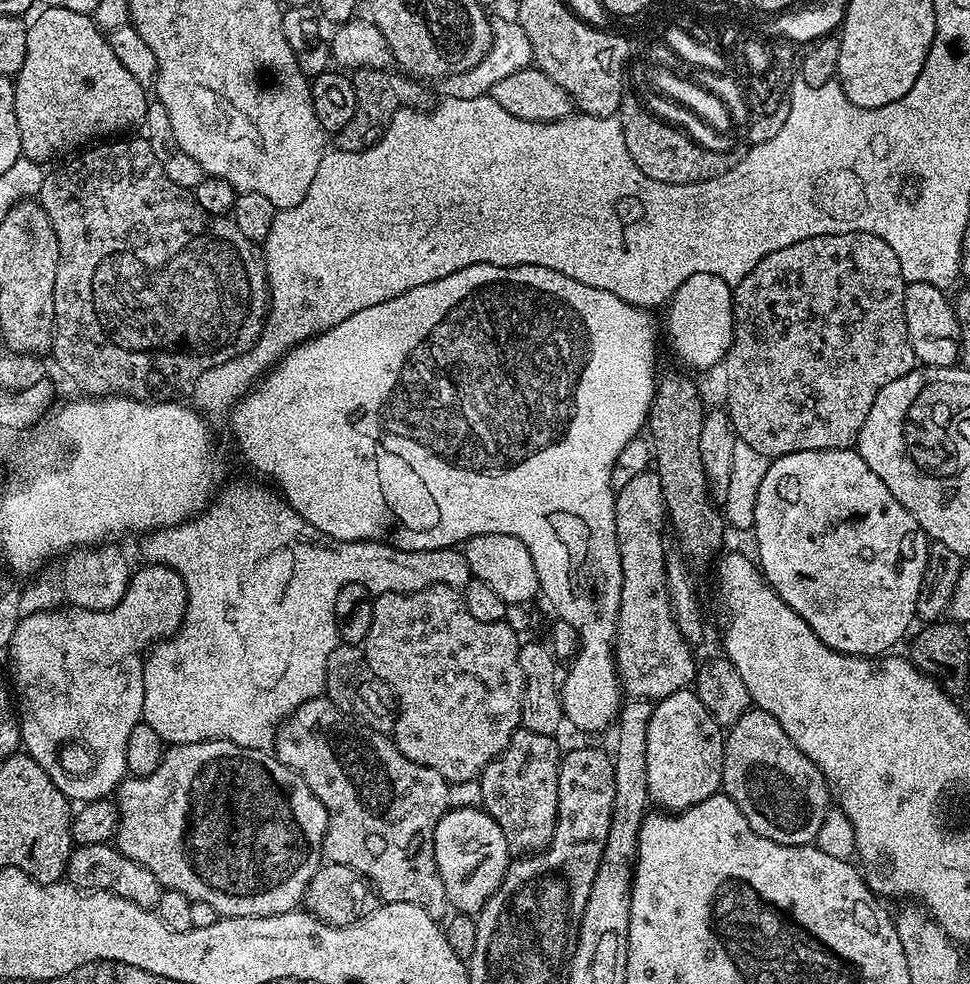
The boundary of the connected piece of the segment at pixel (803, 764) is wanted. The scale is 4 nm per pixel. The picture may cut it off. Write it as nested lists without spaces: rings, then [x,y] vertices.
[[[753,706],[727,729],[722,778],[723,795],[730,797],[734,806],[742,810],[746,822],[750,822],[750,830],[762,838],[770,838],[770,842],[779,844],[812,844],[818,830],[822,830],[822,822],[830,807],[828,784],[818,766],[814,766],[814,762],[810,762],[810,758],[806,758],[794,742],[790,742],[790,734],[786,734],[786,730],[782,730],[782,726],[773,716],[766,714],[766,710]]]

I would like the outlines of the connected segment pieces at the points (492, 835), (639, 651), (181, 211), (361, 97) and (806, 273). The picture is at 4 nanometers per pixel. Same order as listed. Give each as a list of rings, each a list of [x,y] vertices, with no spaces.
[[[483,807],[449,808],[434,830],[434,862],[446,886],[449,905],[460,914],[476,914],[500,889],[508,872],[510,853],[502,829]]]
[[[648,469],[625,486],[617,489],[615,498],[615,536],[622,562],[622,598],[619,602],[619,618],[616,627],[616,642],[613,656],[616,672],[619,674],[621,691],[629,699],[664,699],[670,693],[687,689],[696,677],[698,662],[693,658],[691,645],[681,638],[681,632],[673,620],[670,610],[669,594],[665,582],[666,543],[662,532],[666,530],[664,499],[662,498],[661,479],[654,470]]]
[[[116,138],[111,142],[100,142],[95,146],[88,146],[79,153],[77,160],[72,160],[69,164],[64,164],[61,168],[56,168],[47,173],[40,187],[40,195],[38,203],[46,210],[46,214],[50,218],[50,226],[54,226],[54,234],[58,238],[58,250],[60,257],[58,258],[58,270],[54,278],[54,318],[56,319],[56,327],[52,334],[52,347],[50,356],[56,359],[56,364],[81,388],[81,393],[87,394],[92,398],[103,398],[105,396],[128,396],[131,400],[143,400],[145,402],[155,402],[157,400],[172,400],[179,392],[187,393],[189,389],[196,385],[198,378],[202,378],[202,374],[206,374],[206,370],[214,370],[214,366],[222,366],[222,362],[230,362],[234,358],[238,358],[242,354],[246,354],[246,350],[250,350],[258,342],[258,338],[264,329],[264,317],[268,315],[268,275],[266,274],[266,262],[264,261],[264,250],[259,244],[252,243],[250,238],[246,238],[246,234],[242,234],[242,230],[238,230],[238,226],[226,216],[215,216],[214,214],[206,214],[206,210],[202,210],[202,206],[198,206],[195,195],[189,189],[178,186],[174,182],[170,182],[170,177],[166,175],[166,170],[162,170],[162,162],[158,162],[158,157],[154,155],[154,150],[150,150],[150,142],[143,138],[137,140],[128,140],[132,138]]]
[[[358,68],[351,73],[352,85],[356,91],[356,109],[354,118],[342,126],[342,130],[335,133],[335,147],[342,152],[364,152],[372,147],[383,136],[390,126],[394,114],[403,108],[419,108],[427,110],[433,107],[433,93],[427,92],[423,83],[413,77],[392,68]]]
[[[869,232],[811,236],[802,238],[802,242],[794,242],[794,246],[782,246],[782,250],[774,250],[774,254],[766,254],[766,258],[762,258],[762,262],[758,262],[758,266],[754,266],[754,270],[750,270],[750,274],[746,274],[746,278],[739,280],[732,288],[732,344],[724,355],[722,369],[724,368],[724,380],[728,383],[726,411],[732,420],[732,429],[736,431],[739,443],[750,446],[750,450],[769,458],[795,452],[851,449],[882,386],[898,382],[898,378],[910,374],[918,366],[914,346],[910,346],[906,330],[905,287],[898,254],[894,254],[892,247],[882,242],[882,238]]]

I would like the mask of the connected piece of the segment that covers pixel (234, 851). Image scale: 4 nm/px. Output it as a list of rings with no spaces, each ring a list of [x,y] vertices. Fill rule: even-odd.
[[[203,740],[193,744],[174,744],[165,751],[162,762],[154,774],[145,776],[128,776],[121,780],[120,787],[114,793],[116,808],[120,812],[120,821],[114,841],[126,858],[146,866],[154,878],[158,878],[161,888],[186,894],[190,901],[206,902],[214,906],[221,917],[226,916],[277,916],[283,912],[293,911],[303,901],[304,892],[310,886],[314,874],[322,866],[324,854],[324,835],[328,825],[328,815],[318,802],[316,795],[306,786],[306,782],[297,772],[292,772],[275,755],[258,748],[243,748],[229,740]]]

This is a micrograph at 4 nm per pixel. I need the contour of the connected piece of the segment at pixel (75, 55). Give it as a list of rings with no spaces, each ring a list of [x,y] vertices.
[[[45,7],[43,11],[36,21],[28,24],[26,62],[22,62],[22,70],[14,77],[14,114],[18,118],[21,153],[47,165],[48,160],[71,148],[80,150],[101,138],[128,134],[131,128],[139,129],[146,118],[150,96],[144,93],[147,92],[145,85],[131,76],[122,62],[118,62],[114,50],[110,50],[107,35],[89,13],[50,7]]]

